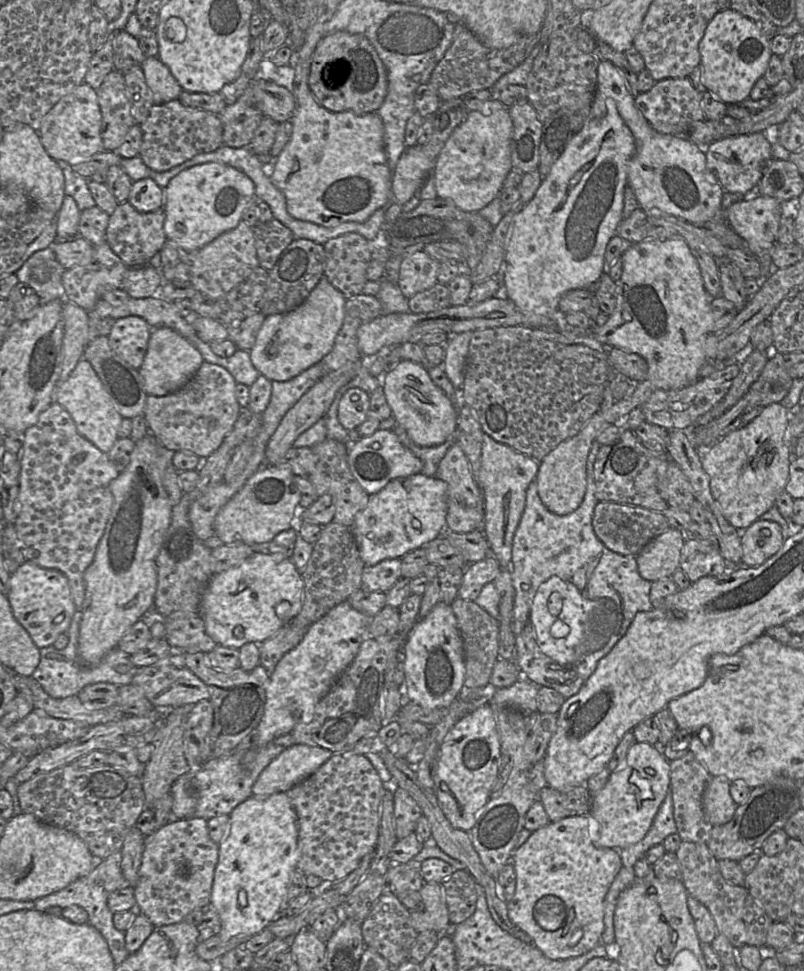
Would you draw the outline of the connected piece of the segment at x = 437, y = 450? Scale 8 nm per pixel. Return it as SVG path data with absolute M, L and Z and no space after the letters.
M390 416L380 422L379 430L392 430L400 442L422 461L423 467L420 473L428 477L435 477L439 463L448 449L456 443L455 432L444 443L438 446L422 447L415 444L409 438L406 430L396 423L395 419Z

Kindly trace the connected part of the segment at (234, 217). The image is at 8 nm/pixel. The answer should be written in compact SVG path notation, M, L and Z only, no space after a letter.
M208 162L187 168L163 188L165 236L183 252L198 250L236 227L245 208L256 199L253 182L231 166Z

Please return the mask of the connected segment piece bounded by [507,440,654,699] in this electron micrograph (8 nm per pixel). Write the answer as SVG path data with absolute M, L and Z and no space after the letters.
M595 440L591 446L587 458L586 493L583 502L574 512L564 516L556 515L550 512L539 497L536 479L530 483L526 493L525 509L513 538L511 566L507 566L511 567L512 583L515 588L515 600L512 618L512 626L515 634L515 663L526 679L535 683L539 687L545 686L555 689L566 699L579 692L586 680L596 670L600 659L607 655L616 645L616 643L625 635L636 614L642 611L650 611L654 608L650 601L652 582L644 579L639 574L636 556L621 555L611 551L599 540L595 534L592 520L595 507L599 501L595 496L594 464L600 447L601 445L597 440Z

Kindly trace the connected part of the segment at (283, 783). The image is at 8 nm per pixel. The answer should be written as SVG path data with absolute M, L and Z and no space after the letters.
M305 744L286 748L260 773L252 786L252 796L286 792L314 774L333 755L328 749Z

